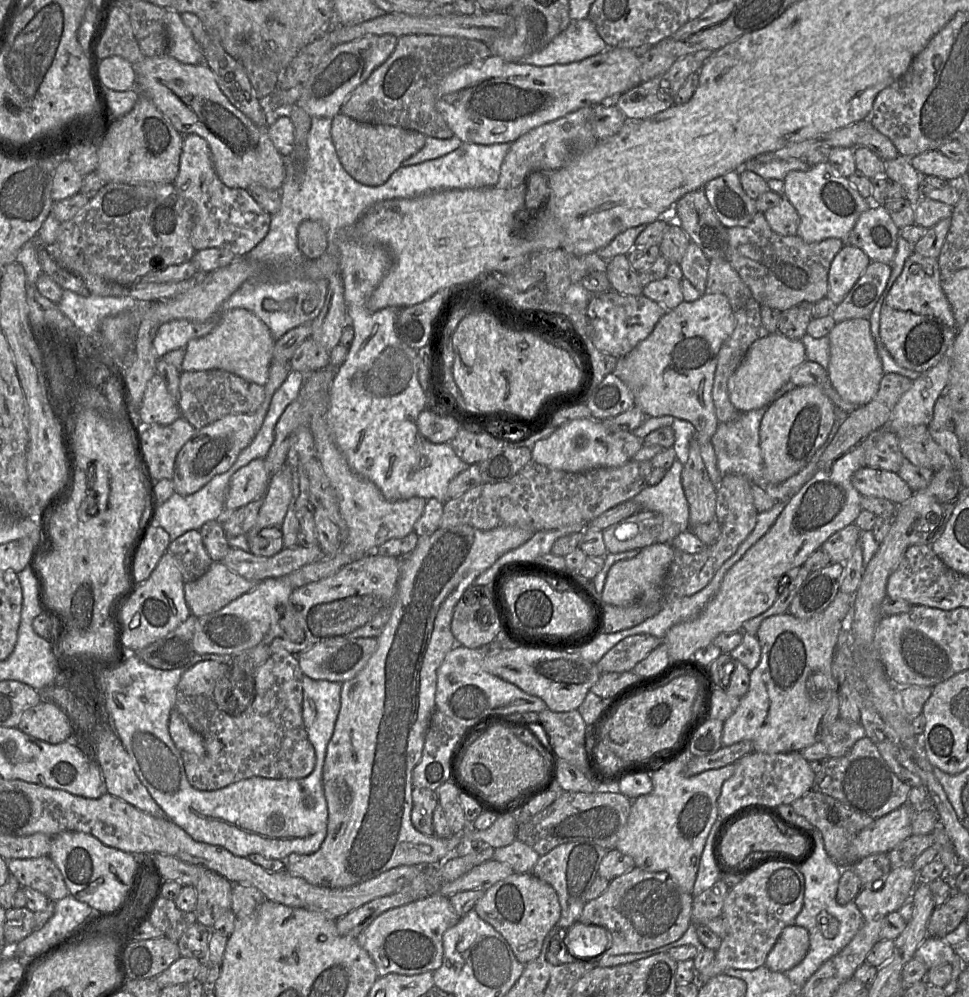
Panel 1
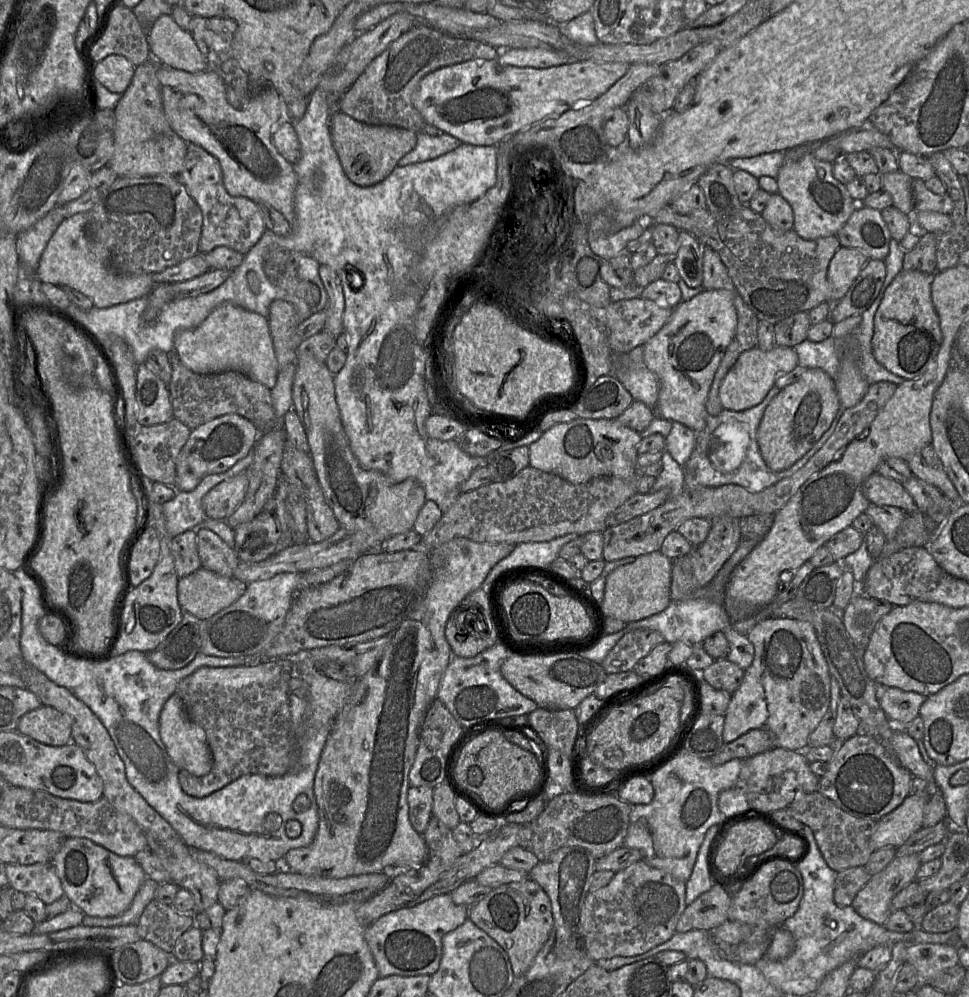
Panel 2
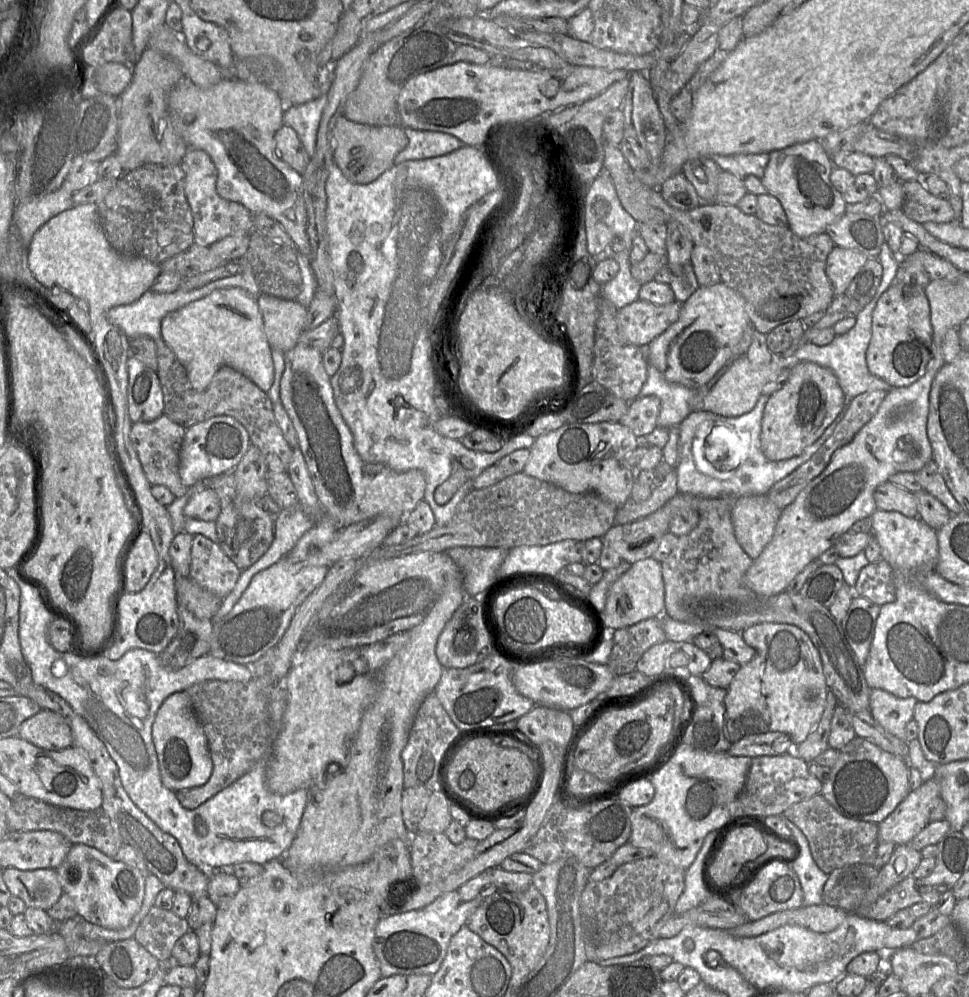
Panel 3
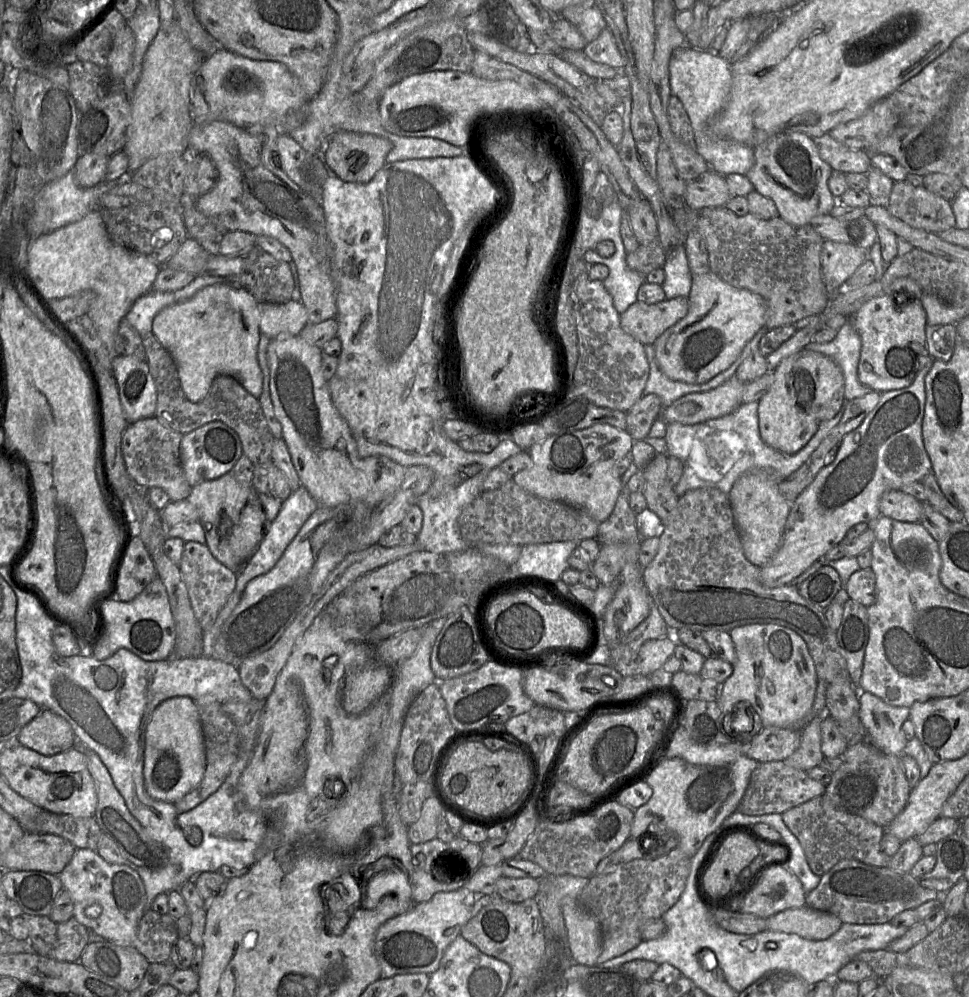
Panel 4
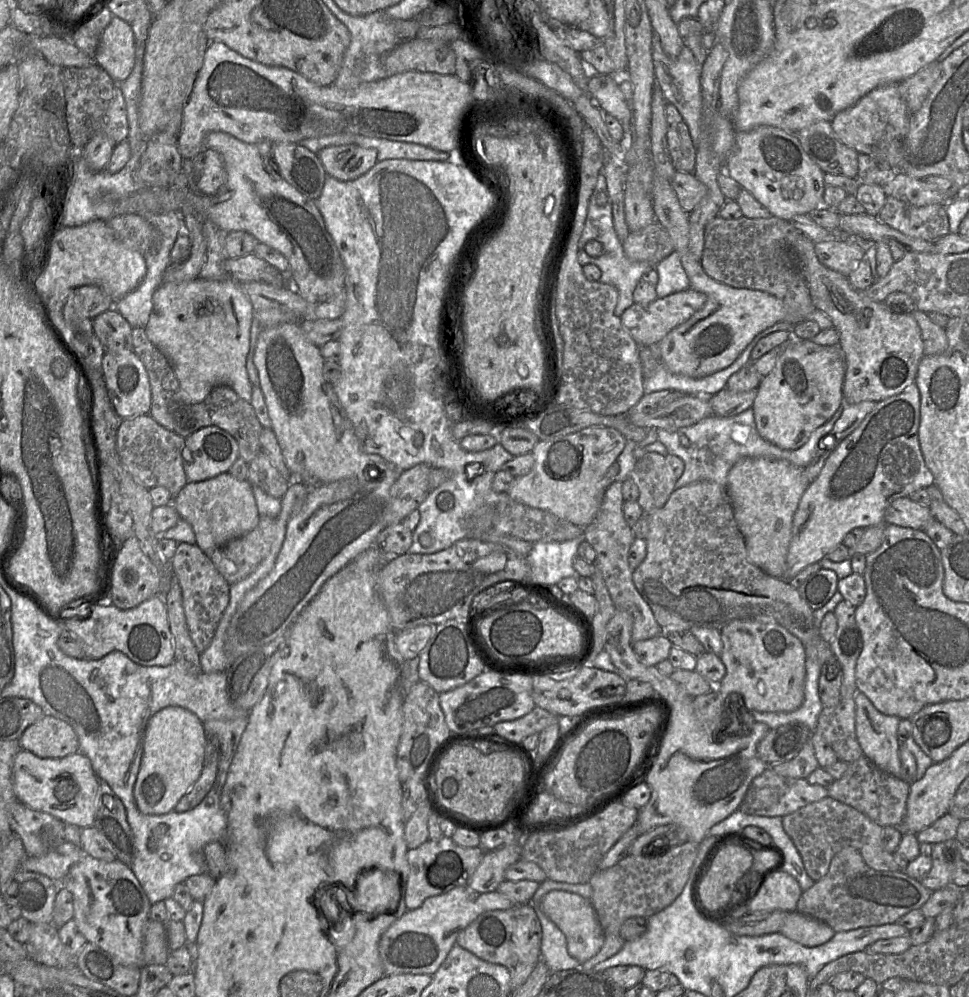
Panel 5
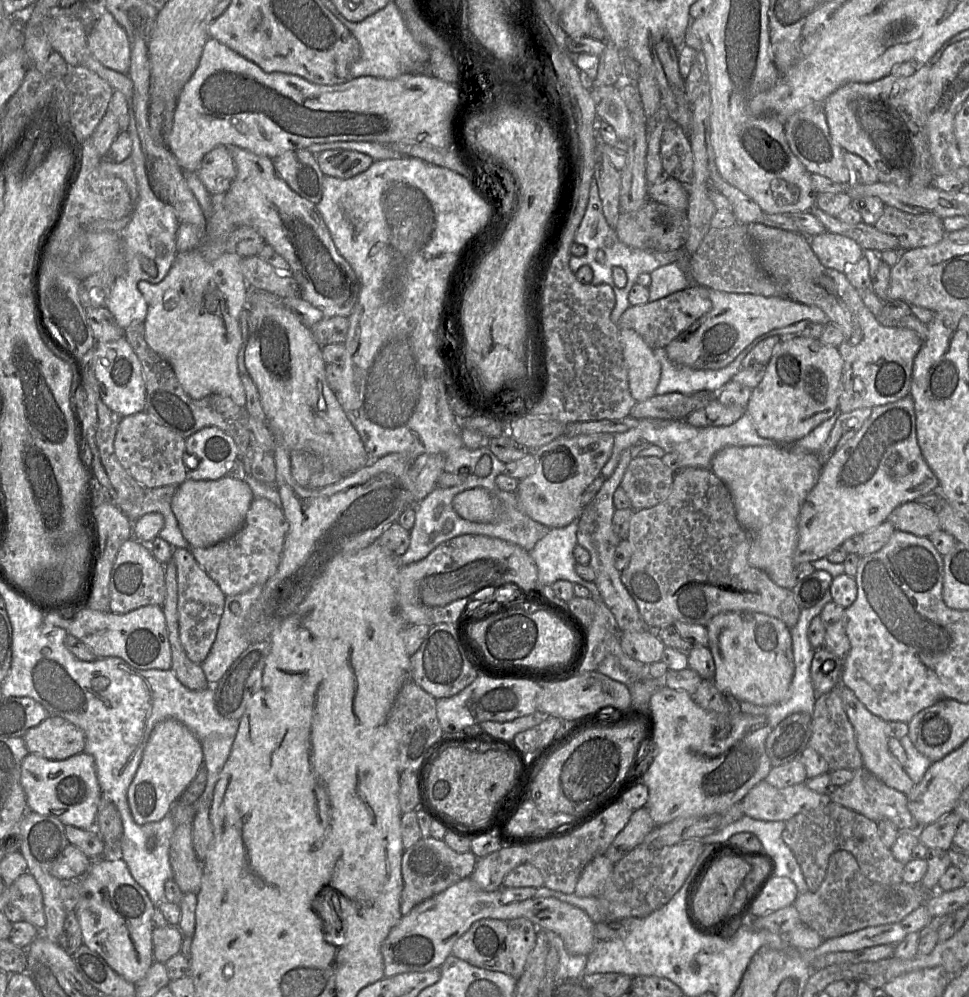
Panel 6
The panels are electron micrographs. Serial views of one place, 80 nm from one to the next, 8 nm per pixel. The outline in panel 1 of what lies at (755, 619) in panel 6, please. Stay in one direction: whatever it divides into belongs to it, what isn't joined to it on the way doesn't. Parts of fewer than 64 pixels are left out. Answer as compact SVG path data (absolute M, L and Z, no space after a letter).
M839 591L835 596L834 600L827 607L827 609L811 619L807 619L807 620L798 619L793 615L791 615L790 613L786 612L784 614L771 616L765 619L761 623L758 632L756 634L756 637L761 646L760 661L757 667L752 671L750 671L750 683L747 693L742 698L740 698L739 706L737 707L736 711L724 721L722 737L721 737L722 746L724 747L730 746L742 740L749 740L753 744L753 749L754 749L753 752L775 754L775 753L787 753L787 752L794 752L794 751L800 752L803 749L815 743L819 739L820 723L822 717L829 705L831 697L837 691L837 685L832 674L832 662L834 658L835 647L838 641L839 634L843 629L845 629L847 623L851 619L853 603L854 603L854 594L846 594Z

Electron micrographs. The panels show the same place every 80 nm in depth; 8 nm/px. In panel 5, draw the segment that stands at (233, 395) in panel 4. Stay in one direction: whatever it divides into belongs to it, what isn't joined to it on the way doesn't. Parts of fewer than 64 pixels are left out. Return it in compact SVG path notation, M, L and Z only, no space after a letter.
M144 328L132 329L133 352L143 362L151 388L149 415L161 426L183 438L207 426L217 426L232 435L239 446L239 457L247 463L261 452L259 435L263 429L253 406L240 398L229 386L215 386L200 403L189 403L183 398L183 391L167 357L149 340Z

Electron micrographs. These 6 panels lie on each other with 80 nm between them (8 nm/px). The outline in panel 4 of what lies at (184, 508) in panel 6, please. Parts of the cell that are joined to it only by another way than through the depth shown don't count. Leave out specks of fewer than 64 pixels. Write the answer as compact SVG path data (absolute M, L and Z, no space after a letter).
M227 473L192 487L187 497L198 510L198 521L204 529L206 545L212 555L237 573L257 550L268 525L257 494L252 486L240 484Z

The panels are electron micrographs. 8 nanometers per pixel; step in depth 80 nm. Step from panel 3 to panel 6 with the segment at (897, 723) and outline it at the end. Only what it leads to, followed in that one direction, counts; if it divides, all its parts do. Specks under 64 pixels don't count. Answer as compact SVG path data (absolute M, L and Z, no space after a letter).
M844 685L841 687L841 698L845 712L855 729L856 741L863 758L864 767L889 787L909 794L915 783L889 750L889 723L872 714L855 696L853 691Z

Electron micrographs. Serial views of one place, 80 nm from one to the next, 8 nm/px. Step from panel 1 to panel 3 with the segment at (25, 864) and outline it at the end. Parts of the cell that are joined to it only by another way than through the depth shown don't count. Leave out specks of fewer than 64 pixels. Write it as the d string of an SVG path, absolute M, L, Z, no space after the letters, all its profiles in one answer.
M3 869L3 880L12 896L23 900L26 907L47 911L63 894L55 869L19 870Z

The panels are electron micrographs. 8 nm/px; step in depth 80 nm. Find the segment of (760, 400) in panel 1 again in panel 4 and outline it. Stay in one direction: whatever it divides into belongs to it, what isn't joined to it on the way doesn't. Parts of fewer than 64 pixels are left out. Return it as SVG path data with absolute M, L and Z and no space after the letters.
M735 376L720 386L701 393L690 393L662 409L660 418L667 424L694 425L734 412L742 404L745 384Z

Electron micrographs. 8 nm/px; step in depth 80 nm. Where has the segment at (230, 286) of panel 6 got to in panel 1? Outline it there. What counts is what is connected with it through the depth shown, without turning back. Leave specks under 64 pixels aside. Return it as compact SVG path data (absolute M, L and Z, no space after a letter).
M243 308L222 310L211 332L187 343L181 367L183 371L224 370L264 386L268 381L275 342L267 325L253 312Z

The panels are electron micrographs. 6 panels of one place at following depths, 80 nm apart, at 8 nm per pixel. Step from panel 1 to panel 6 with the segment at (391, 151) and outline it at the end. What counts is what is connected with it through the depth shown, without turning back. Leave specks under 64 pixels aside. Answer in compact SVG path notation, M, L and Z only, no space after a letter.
M330 149L316 155L324 175L340 179L354 177L367 170L374 159L367 154L344 149Z

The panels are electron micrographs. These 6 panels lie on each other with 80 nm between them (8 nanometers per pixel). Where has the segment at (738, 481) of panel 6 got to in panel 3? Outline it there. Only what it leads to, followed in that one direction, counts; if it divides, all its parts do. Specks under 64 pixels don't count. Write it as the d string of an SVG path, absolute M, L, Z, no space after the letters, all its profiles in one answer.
M748 495L736 499L731 513L739 545L755 560L771 541L781 509L767 495Z

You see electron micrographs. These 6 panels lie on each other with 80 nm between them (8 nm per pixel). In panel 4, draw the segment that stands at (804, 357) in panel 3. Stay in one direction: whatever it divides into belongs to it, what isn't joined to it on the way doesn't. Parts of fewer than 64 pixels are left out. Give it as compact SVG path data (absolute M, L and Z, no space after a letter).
M850 322L838 330L833 341L824 344L811 342L804 349L826 355L839 365L844 376L844 398L847 402L873 391L858 379L861 338Z

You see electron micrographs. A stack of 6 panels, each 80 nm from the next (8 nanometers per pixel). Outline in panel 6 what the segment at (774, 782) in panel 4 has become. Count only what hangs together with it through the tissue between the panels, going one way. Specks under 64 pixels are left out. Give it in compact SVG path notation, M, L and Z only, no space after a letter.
M765 780L754 786L741 801L744 815L764 821L787 822L795 815L832 802L829 795L812 791L805 783L776 788Z

